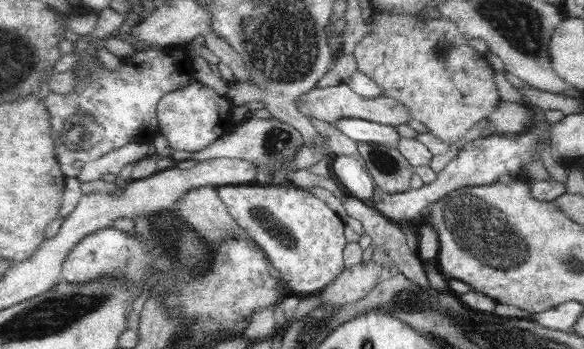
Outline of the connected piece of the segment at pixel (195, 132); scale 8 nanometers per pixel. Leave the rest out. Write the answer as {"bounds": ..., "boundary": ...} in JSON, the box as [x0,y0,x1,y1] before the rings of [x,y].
{"bounds":[157,82,230,152],"boundary":[[[200,82],[191,83],[185,88],[167,93],[159,101],[157,114],[159,132],[164,133],[170,142],[170,147],[177,150],[194,152],[207,148],[220,136],[225,134],[225,128],[230,122],[228,109],[230,104],[225,97],[216,93]]]}

